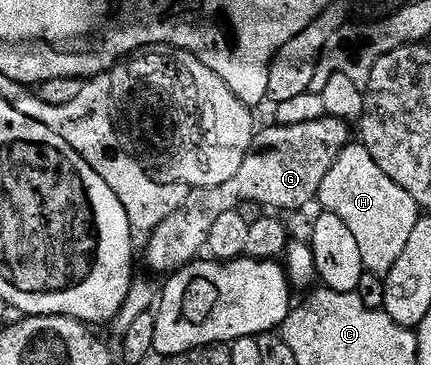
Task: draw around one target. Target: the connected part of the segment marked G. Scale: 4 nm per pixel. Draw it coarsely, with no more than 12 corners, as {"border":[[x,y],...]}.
{"border":[[330,117],[258,132],[241,169],[150,232],[147,263],[200,258],[221,213],[314,204],[347,148]]}

